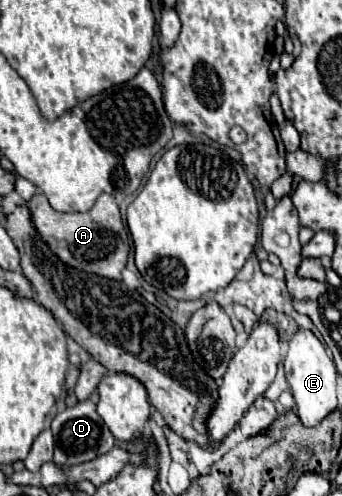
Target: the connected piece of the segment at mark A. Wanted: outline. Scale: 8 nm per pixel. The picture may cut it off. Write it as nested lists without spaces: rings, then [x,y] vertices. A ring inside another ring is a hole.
[[[38,191],[30,201],[28,201],[30,217],[34,221],[34,229],[38,229],[38,235],[46,245],[50,245],[52,253],[64,263],[74,269],[94,273],[106,279],[116,279],[120,281],[120,273],[126,267],[128,261],[128,241],[126,241],[126,231],[120,219],[118,205],[114,203],[114,197],[108,193],[102,193],[94,207],[86,213],[60,213],[54,211],[48,203],[48,199]]]

